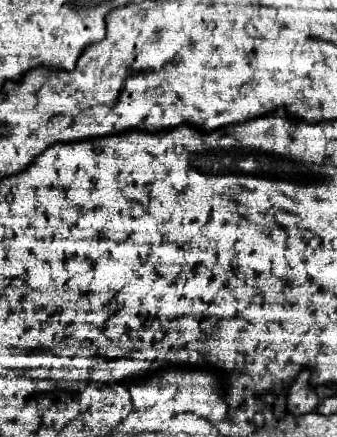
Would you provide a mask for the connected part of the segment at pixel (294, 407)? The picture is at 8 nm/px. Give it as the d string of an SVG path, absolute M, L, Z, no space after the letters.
M304 370L290 384L290 390L286 396L286 410L294 416L300 416L300 414L314 412L316 406L318 406L318 396L310 386L310 374Z

